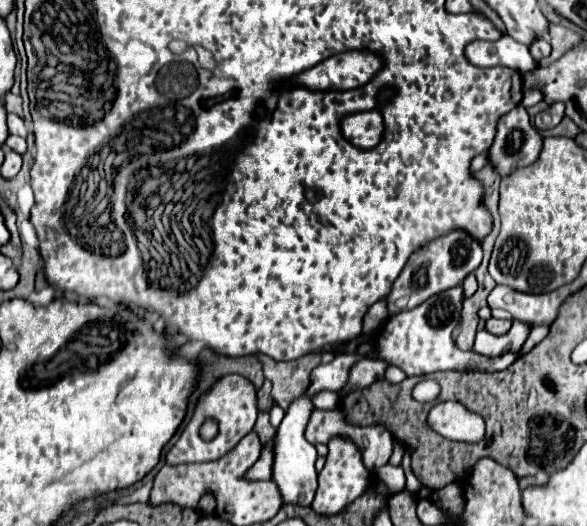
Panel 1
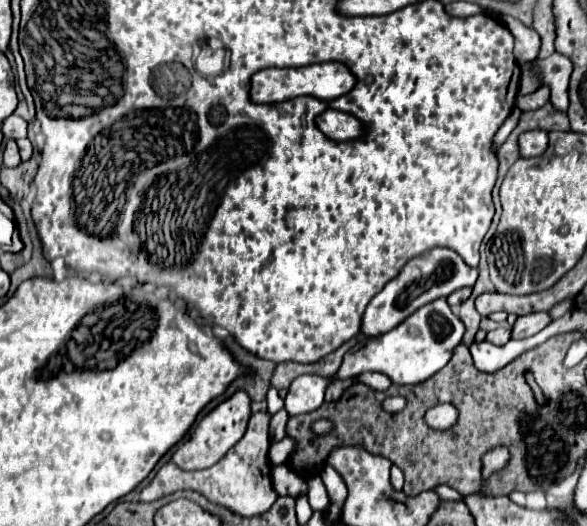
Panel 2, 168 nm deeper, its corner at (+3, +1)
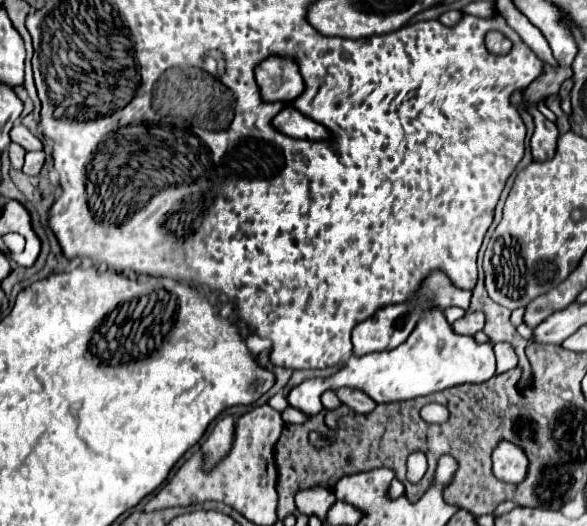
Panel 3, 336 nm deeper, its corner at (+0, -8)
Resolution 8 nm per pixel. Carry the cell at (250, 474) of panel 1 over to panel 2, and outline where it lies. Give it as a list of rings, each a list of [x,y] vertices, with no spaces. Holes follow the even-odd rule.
[[[280,409],[280,411],[272,417],[272,421],[270,421],[270,437],[272,437],[272,443],[278,441],[278,439],[284,439],[286,421],[288,421],[288,411],[286,411],[286,409]]]

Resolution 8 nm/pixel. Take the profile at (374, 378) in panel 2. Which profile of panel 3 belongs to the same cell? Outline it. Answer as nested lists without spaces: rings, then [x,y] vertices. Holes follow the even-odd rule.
[[[339,388],[337,396],[343,404],[347,404],[349,408],[353,408],[355,412],[361,412],[361,414],[373,412],[373,408],[377,406],[377,402],[369,396],[365,396],[365,392],[359,392],[359,388]]]

